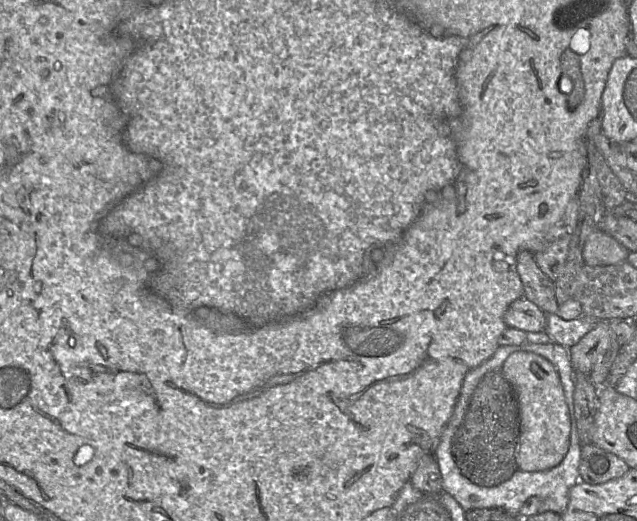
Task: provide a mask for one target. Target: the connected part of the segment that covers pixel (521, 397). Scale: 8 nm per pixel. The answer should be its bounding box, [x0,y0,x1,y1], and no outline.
[500,351,570,471]

